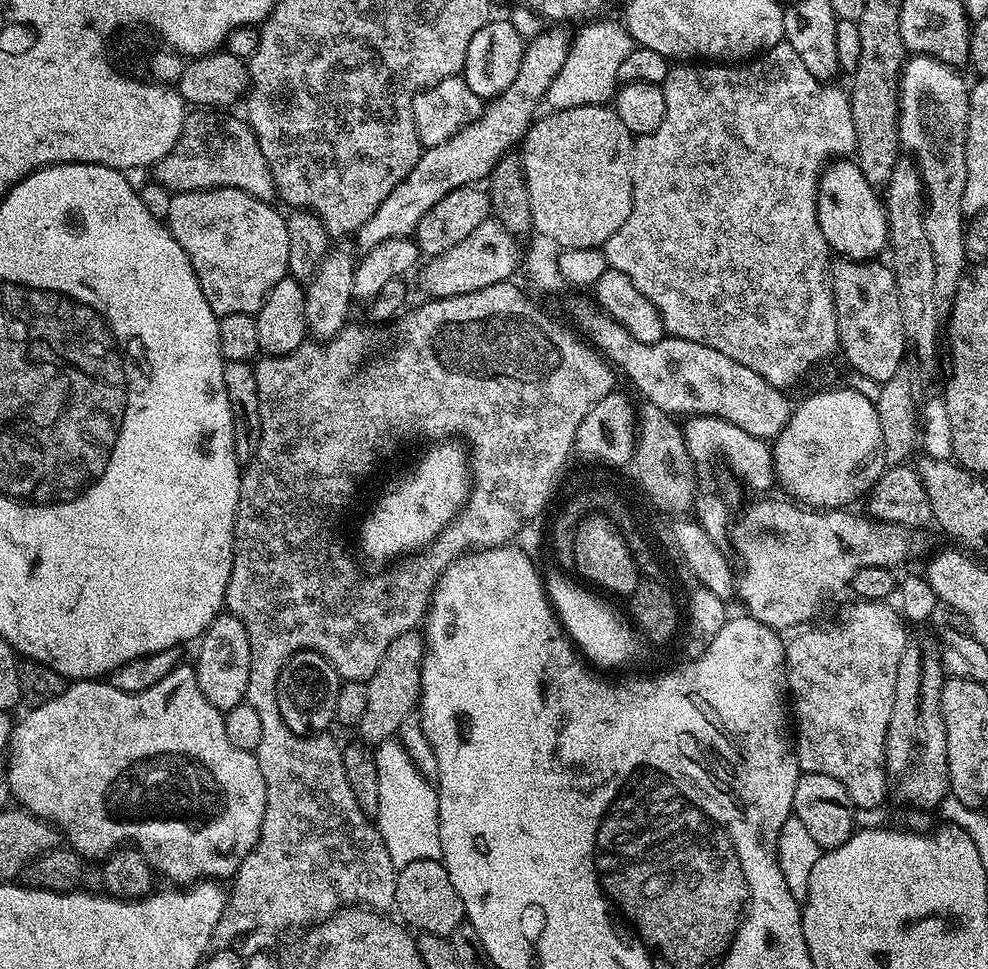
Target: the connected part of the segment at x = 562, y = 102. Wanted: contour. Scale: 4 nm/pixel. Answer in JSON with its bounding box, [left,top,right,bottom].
[546,23,634,109]

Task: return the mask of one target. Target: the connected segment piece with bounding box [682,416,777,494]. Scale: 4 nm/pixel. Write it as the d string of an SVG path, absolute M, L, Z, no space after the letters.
M690 416L682 424L686 450L697 465L703 466L721 456L728 468L744 484L749 484L756 494L764 494L771 484L777 483L776 473L772 471L772 449L765 441L746 434L734 422L726 422L717 416Z

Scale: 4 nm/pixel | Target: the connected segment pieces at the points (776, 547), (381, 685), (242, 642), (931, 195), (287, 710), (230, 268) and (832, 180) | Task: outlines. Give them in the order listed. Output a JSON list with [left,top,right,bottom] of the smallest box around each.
[[730,498,929,630],[358,630,425,746],[194,614,250,713],[900,55,969,314],[276,652,341,736],[166,188,288,318],[816,158,888,262]]

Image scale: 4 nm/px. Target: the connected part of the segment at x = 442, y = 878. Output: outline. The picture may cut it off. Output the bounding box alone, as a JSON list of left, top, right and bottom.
[394,860,466,937]

